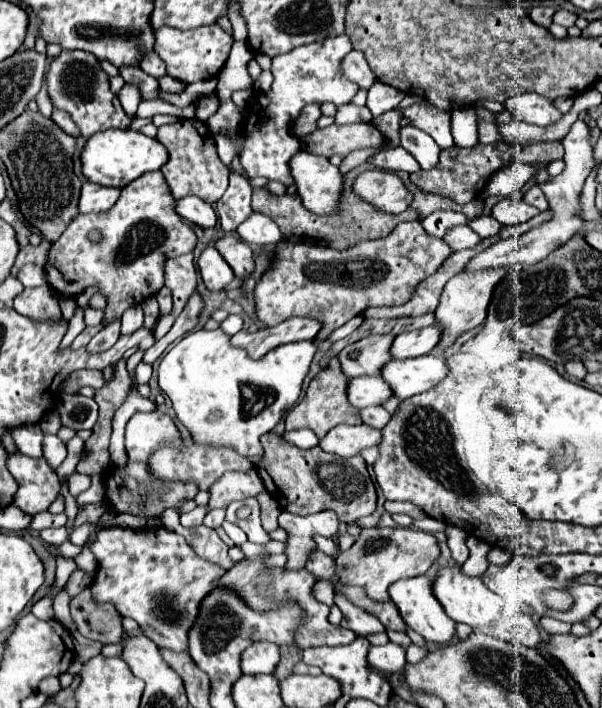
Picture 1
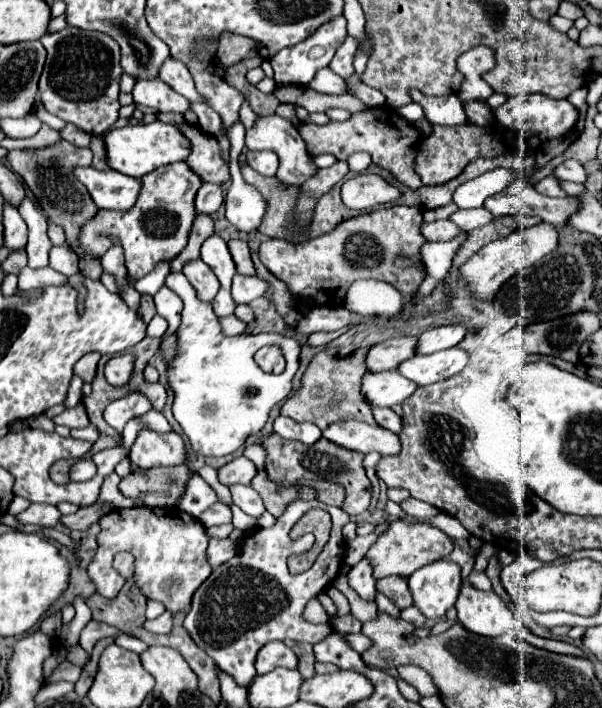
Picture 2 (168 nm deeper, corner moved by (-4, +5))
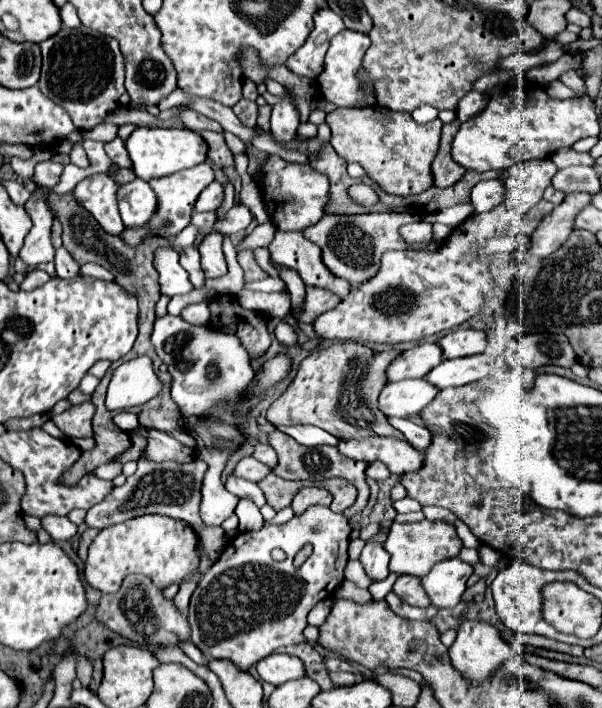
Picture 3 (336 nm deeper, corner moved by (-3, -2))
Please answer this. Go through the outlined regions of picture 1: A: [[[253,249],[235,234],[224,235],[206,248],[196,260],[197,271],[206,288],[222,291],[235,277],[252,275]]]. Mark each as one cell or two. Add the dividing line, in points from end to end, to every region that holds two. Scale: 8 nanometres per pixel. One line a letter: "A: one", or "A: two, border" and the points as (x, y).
A: two, border (213, 245), (225, 261), (235, 276)

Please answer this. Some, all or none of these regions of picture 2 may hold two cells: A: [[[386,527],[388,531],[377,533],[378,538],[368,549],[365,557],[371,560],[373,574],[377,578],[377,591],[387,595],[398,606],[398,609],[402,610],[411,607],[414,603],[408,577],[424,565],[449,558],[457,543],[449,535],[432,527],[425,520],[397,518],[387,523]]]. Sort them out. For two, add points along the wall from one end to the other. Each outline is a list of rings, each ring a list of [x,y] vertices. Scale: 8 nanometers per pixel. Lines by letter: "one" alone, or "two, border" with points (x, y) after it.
A: two, border (407, 578), (405, 576), (388, 575), (377, 580)

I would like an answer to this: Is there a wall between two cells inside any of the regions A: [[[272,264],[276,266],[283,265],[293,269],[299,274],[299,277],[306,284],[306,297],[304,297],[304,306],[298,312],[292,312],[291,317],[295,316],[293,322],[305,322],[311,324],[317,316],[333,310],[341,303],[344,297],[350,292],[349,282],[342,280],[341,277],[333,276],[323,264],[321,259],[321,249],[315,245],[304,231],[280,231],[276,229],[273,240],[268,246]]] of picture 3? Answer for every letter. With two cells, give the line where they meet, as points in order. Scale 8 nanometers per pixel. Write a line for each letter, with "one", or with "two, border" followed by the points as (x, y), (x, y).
A: two, border (306, 287), (323, 287), (333, 291), (342, 298)

